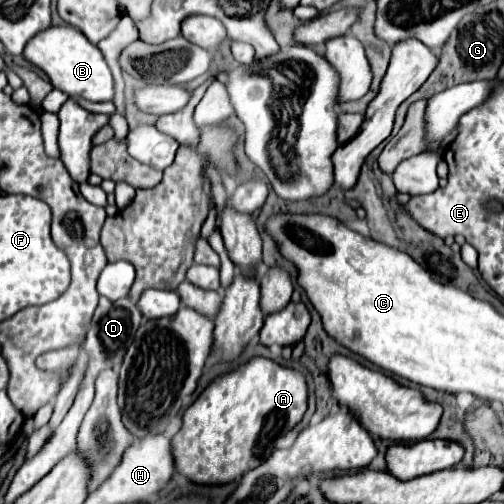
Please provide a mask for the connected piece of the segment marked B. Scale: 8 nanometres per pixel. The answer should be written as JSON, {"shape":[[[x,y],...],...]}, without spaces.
{"shape":[[[50,26],[36,34],[24,50],[24,58],[46,72],[50,84],[72,98],[86,98],[90,102],[106,102],[114,98],[114,78],[112,72],[98,50],[96,44],[88,42],[88,38],[74,30],[72,26]]]}

